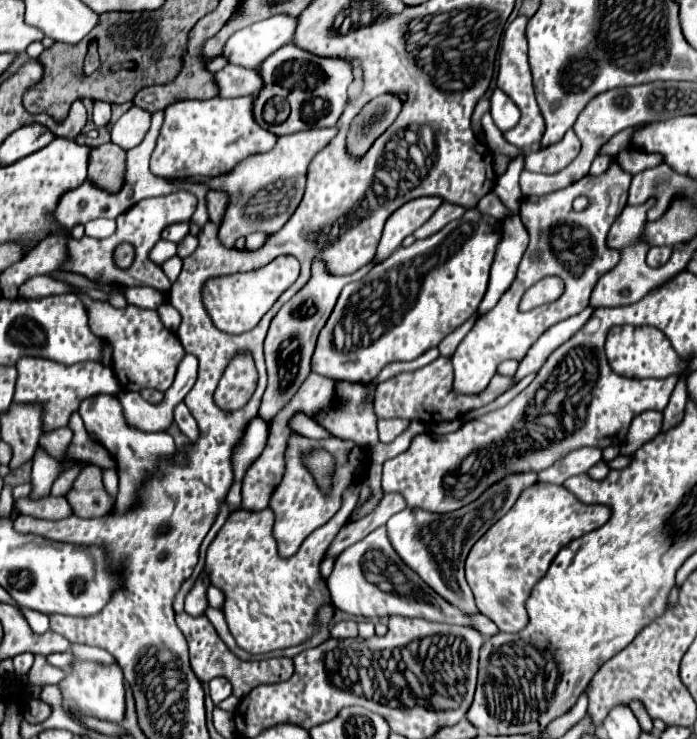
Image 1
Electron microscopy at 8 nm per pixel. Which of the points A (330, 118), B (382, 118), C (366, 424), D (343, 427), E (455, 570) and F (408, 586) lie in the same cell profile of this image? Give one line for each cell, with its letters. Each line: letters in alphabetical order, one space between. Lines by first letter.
A
B
C D
E
F

